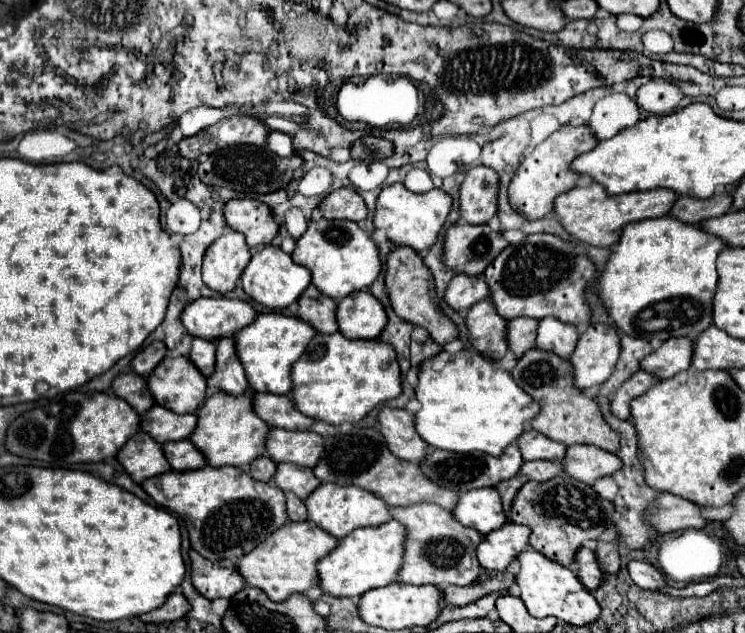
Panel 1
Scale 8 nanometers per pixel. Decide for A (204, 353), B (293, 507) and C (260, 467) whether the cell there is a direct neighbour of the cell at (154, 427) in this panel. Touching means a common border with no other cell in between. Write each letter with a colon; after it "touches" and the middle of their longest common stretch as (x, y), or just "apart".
A: apart
B: apart
C: apart

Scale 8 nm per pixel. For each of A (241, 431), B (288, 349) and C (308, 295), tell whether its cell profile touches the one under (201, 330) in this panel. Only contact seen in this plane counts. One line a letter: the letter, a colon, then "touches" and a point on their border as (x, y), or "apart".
A: apart
B: touches (245, 326)
C: apart

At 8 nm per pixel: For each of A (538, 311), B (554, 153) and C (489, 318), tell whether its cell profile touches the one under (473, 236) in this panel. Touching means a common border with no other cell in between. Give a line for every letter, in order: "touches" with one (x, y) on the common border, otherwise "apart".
A: touches (494, 258)
B: apart
C: apart

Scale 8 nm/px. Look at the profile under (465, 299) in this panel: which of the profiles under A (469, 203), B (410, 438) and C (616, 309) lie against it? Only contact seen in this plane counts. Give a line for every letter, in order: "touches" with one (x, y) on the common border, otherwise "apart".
A: apart
B: apart
C: apart

